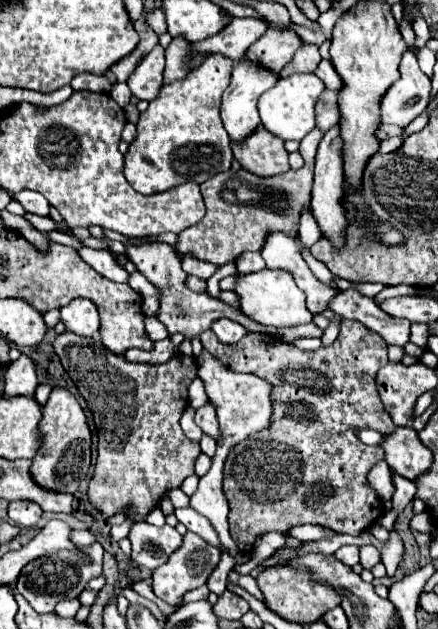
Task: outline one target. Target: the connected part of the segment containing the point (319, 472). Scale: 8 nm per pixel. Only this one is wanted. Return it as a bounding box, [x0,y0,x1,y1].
[224,319,396,546]

